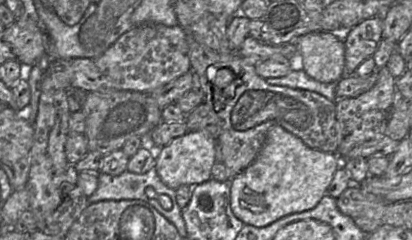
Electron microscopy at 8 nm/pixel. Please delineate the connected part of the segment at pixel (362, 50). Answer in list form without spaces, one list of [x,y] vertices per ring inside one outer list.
[[[379,17],[365,19],[344,32],[345,73],[354,74],[358,66],[372,57],[382,40],[383,21]]]

